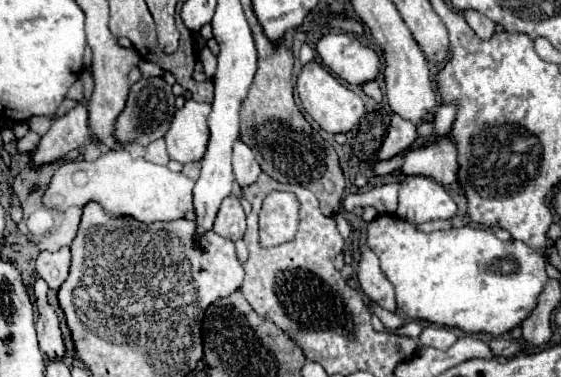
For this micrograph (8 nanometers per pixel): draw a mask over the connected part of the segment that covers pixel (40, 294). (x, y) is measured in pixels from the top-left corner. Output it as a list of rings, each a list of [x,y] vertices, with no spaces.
[[[37,277],[35,297],[37,297],[39,317],[37,317],[35,329],[37,329],[39,347],[43,349],[43,353],[49,359],[63,359],[65,357],[65,341],[63,341],[63,335],[61,335],[59,317],[57,317],[57,311],[47,303],[45,295],[47,295],[47,285],[41,277]]]

